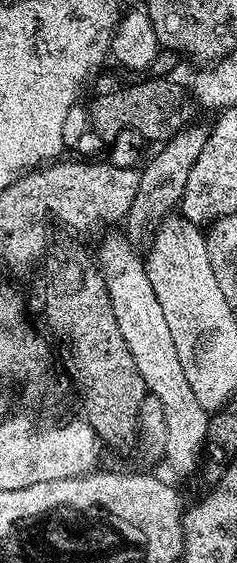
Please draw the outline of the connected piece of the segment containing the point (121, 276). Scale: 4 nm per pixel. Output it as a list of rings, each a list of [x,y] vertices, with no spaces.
[[[127,234],[108,235],[100,243],[98,268],[109,290],[118,333],[122,333],[126,349],[130,349],[130,357],[134,357],[134,365],[138,365],[138,373],[142,373],[149,395],[158,397],[162,403],[166,419],[163,458],[168,459],[168,467],[176,475],[192,475],[195,471],[197,474],[204,455],[210,415],[198,405],[194,389],[190,389],[190,381],[186,381],[186,373],[182,373],[182,361],[178,361],[178,352],[174,350],[162,305],[158,305],[158,297],[154,297],[145,260],[141,256],[139,259],[135,250],[137,248]]]

